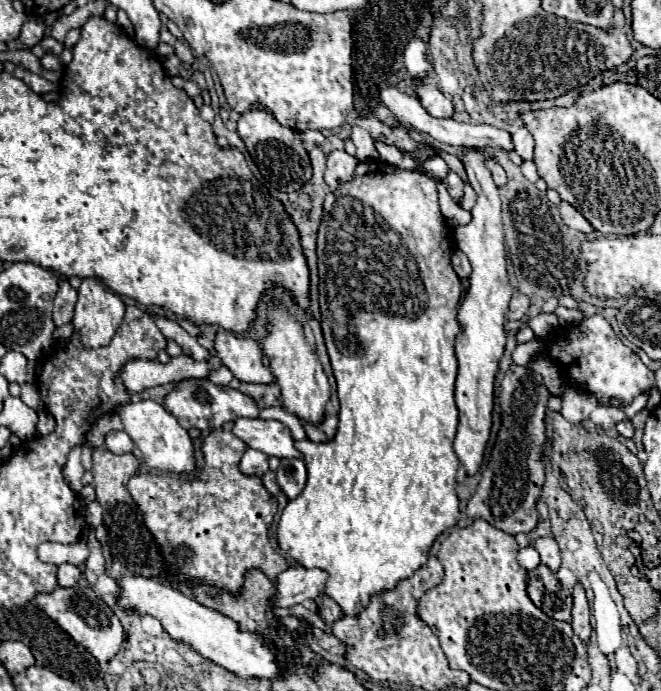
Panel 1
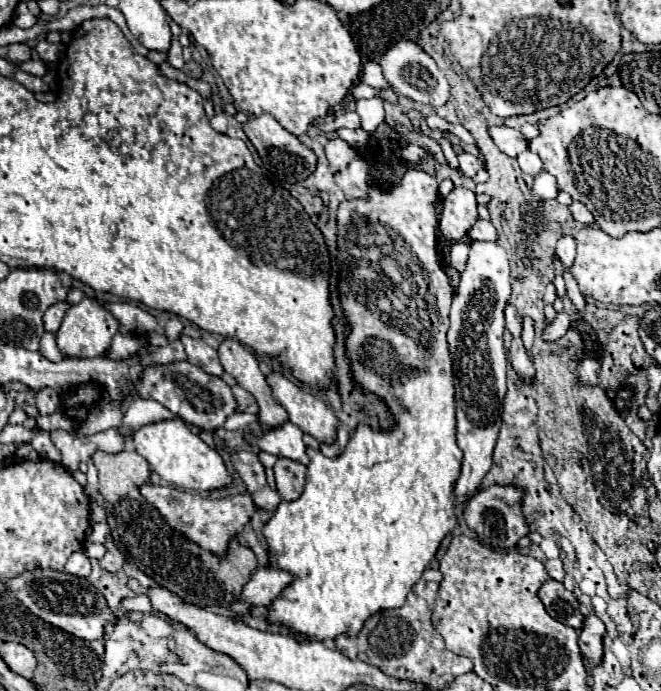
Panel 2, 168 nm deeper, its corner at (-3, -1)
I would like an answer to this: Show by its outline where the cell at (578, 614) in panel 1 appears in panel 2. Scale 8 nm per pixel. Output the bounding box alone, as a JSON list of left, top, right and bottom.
[579,615,605,665]

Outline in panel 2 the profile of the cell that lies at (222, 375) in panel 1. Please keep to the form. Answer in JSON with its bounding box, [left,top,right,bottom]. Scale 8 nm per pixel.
[181,335,223,377]

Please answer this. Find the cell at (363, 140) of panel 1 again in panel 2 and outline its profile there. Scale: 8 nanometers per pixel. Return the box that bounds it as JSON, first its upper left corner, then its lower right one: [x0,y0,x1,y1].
[319,111,359,129]

